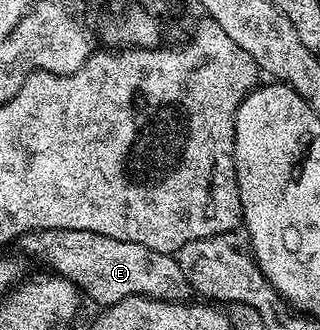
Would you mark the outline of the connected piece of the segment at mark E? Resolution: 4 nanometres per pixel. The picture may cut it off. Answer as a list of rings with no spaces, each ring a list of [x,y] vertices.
[[[33,230],[27,234],[21,234],[20,237],[16,239],[16,247],[17,246],[19,250],[17,253],[19,255],[27,254],[30,258],[40,258],[42,261],[47,262],[47,264],[50,265],[47,267],[49,267],[53,273],[60,274],[69,282],[73,282],[85,297],[87,294],[92,301],[99,302],[99,307],[102,308],[114,306],[117,302],[125,298],[155,298],[161,302],[186,302],[189,301],[193,295],[193,290],[188,284],[187,277],[184,276],[183,269],[179,266],[177,257],[175,255],[165,254],[164,252],[156,252],[156,248],[144,248],[144,244],[132,244],[128,240],[112,240],[112,236],[100,236],[96,232],[84,232],[83,230]]]

